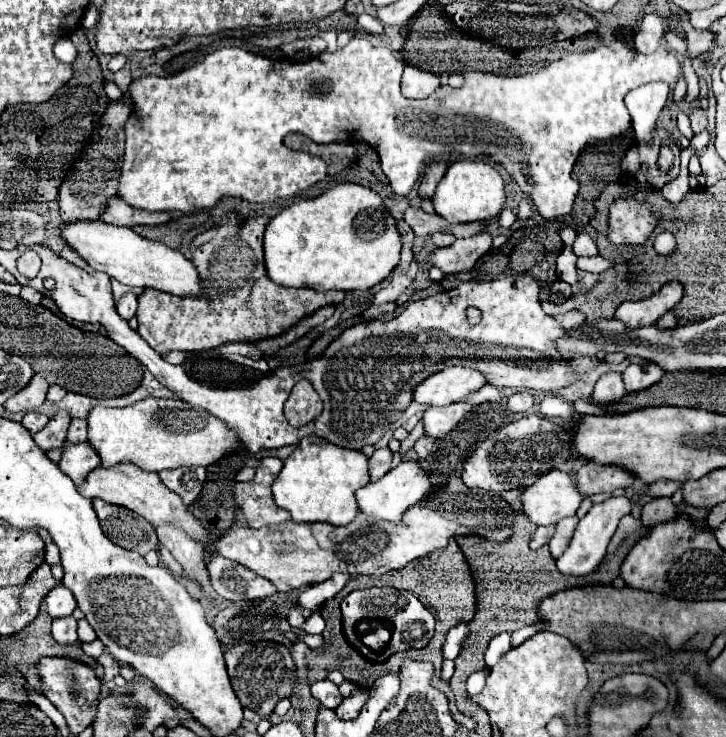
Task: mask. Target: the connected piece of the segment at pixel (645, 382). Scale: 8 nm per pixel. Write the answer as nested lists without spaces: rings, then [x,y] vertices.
[[[630,363],[626,367],[626,371],[622,373],[622,379],[624,379],[624,385],[626,385],[626,393],[638,393],[642,389],[648,389],[650,385],[656,385],[658,379],[662,379],[664,371],[658,367],[658,365],[634,365]]]

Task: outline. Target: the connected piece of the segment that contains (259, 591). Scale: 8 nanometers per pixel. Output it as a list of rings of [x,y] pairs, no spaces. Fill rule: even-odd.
[[[212,557],[208,561],[208,573],[216,593],[228,601],[258,599],[276,593],[270,581],[224,557]]]

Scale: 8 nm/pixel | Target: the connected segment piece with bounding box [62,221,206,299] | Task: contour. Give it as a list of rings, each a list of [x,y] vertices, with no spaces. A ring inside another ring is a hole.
[[[78,221],[62,229],[62,235],[70,247],[74,247],[82,259],[96,271],[110,275],[112,279],[130,287],[152,287],[178,297],[206,299],[200,275],[190,259],[186,259],[178,249],[166,247],[160,241],[140,237],[132,229],[122,229],[104,221]]]

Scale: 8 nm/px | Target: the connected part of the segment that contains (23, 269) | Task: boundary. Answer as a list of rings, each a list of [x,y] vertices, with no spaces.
[[[28,251],[18,259],[18,269],[22,275],[36,275],[40,269],[40,257],[34,251]]]

